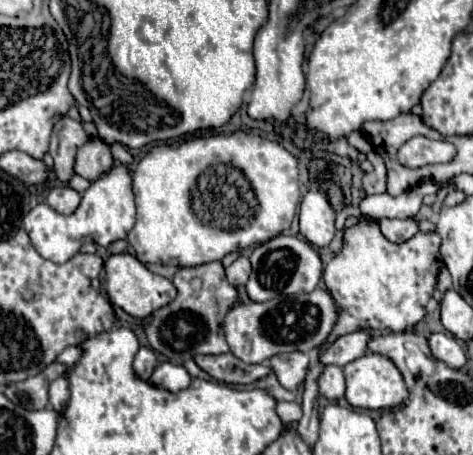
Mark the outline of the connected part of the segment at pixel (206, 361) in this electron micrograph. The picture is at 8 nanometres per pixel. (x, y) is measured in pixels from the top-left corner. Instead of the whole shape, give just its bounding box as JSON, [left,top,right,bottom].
[194,352,270,384]

